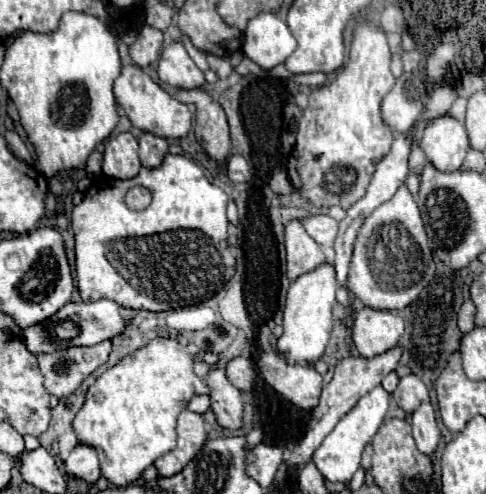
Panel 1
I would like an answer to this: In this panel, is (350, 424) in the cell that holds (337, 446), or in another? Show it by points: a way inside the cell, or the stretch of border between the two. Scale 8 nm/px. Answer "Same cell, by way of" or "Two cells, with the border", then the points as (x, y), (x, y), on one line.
Same cell, by way of (343, 442)

